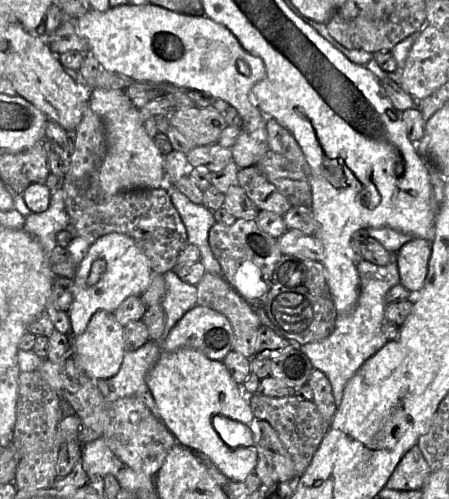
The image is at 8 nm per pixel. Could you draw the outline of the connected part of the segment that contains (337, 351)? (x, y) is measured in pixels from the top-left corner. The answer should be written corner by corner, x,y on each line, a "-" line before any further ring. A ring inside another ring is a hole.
396,253
393,254
395,260
386,266
375,265
366,259
358,262
356,267
360,279
360,294
355,306
346,313
338,313
330,336
321,341
301,345
301,351
309,358
313,369
322,371
329,379
337,407
342,401
348,380
388,341
382,330
388,304
386,294
392,287
400,284

